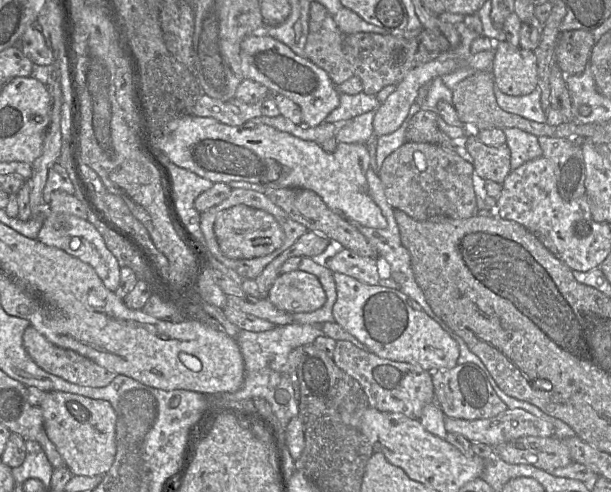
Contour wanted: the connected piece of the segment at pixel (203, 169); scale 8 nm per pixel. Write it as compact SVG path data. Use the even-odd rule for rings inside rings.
M186 115L171 124L171 126L169 127L169 132L167 132L166 135L164 135L159 140L159 150L162 151L173 164L181 168L187 169L200 177L206 178L212 181L213 183L222 182L228 184L230 182L246 181L271 188L308 189L318 194L331 210L339 213L350 222L357 222L363 226L378 229L384 229L387 226L387 221L383 216L380 208L377 206L377 204L373 201L373 199L368 193L366 173L367 170L370 168L370 154L367 146L365 146L364 144L338 143L336 150L333 153L327 153L318 143L314 141L302 140L296 136L291 135L290 133L279 131L265 123L260 122L260 118L251 119L241 126L229 126L221 123L220 121L214 118Z

